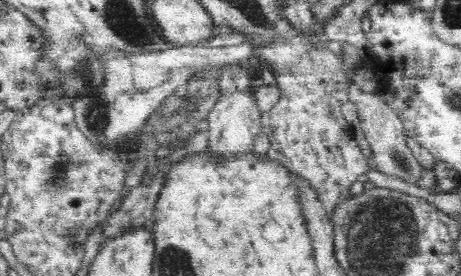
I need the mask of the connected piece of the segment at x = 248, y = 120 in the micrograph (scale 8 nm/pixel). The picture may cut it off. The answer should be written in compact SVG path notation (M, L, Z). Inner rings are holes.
M254 88L222 94L211 107L208 118L208 150L214 155L229 156L252 150L256 136L262 133L262 109L254 97Z

